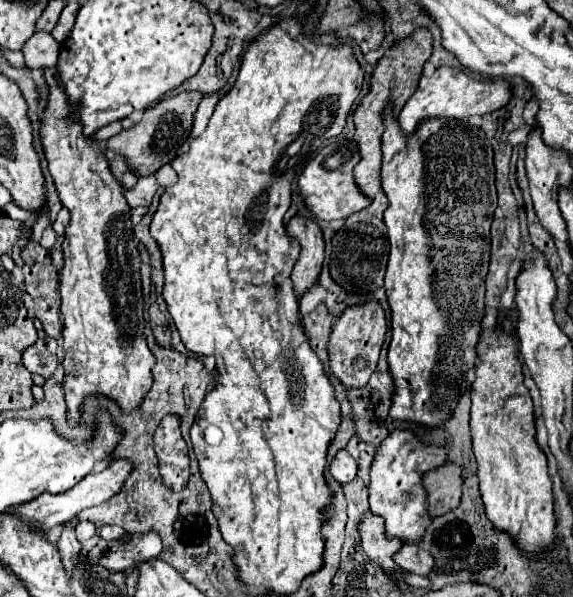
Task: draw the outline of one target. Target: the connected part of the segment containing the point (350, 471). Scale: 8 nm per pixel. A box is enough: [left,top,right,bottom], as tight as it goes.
[330,450,358,484]

